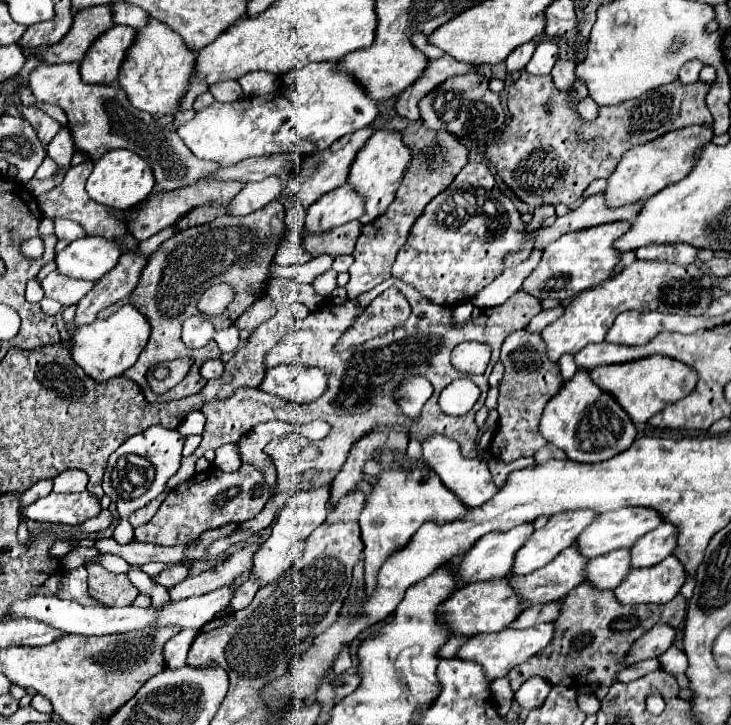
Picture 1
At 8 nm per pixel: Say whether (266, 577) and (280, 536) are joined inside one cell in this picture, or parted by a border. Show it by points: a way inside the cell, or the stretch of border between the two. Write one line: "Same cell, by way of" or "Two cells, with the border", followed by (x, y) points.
Same cell, by way of (274, 557)

